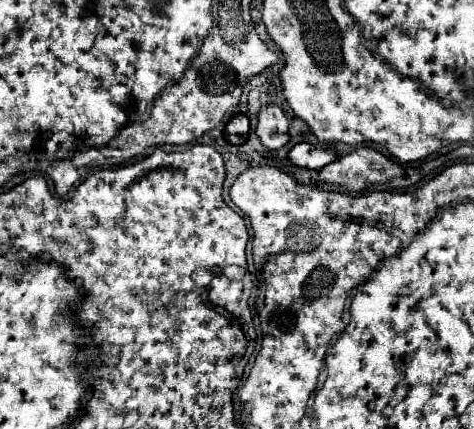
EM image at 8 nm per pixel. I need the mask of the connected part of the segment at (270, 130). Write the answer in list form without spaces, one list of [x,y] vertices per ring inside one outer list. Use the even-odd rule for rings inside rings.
[[[266,105],[260,109],[256,135],[268,149],[280,149],[290,141],[288,119],[278,105]]]

